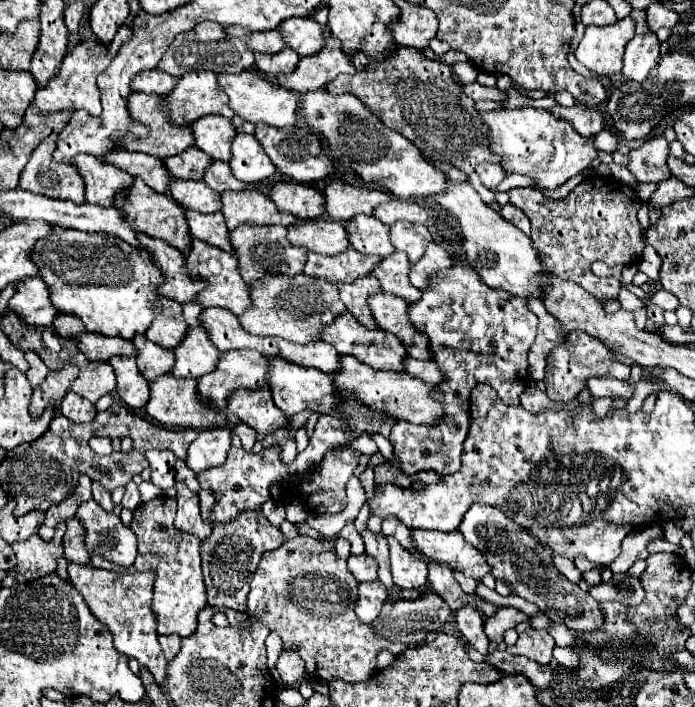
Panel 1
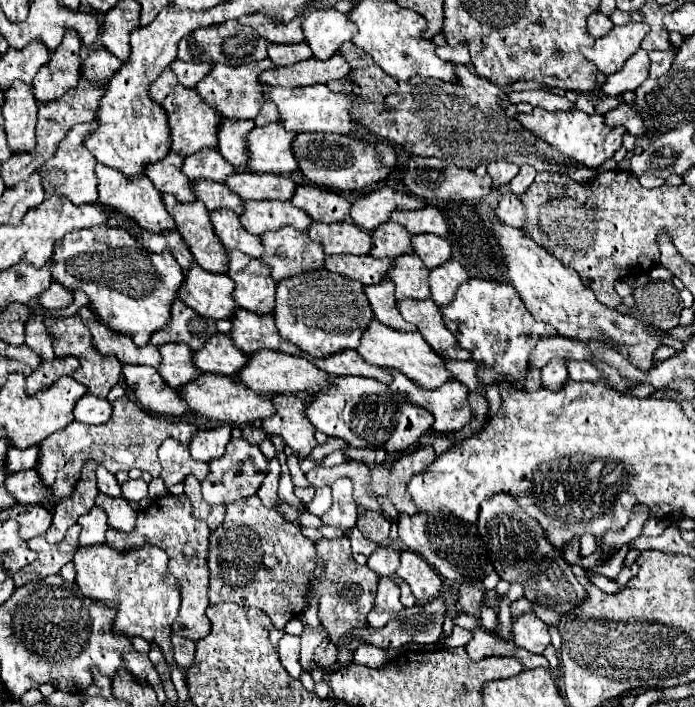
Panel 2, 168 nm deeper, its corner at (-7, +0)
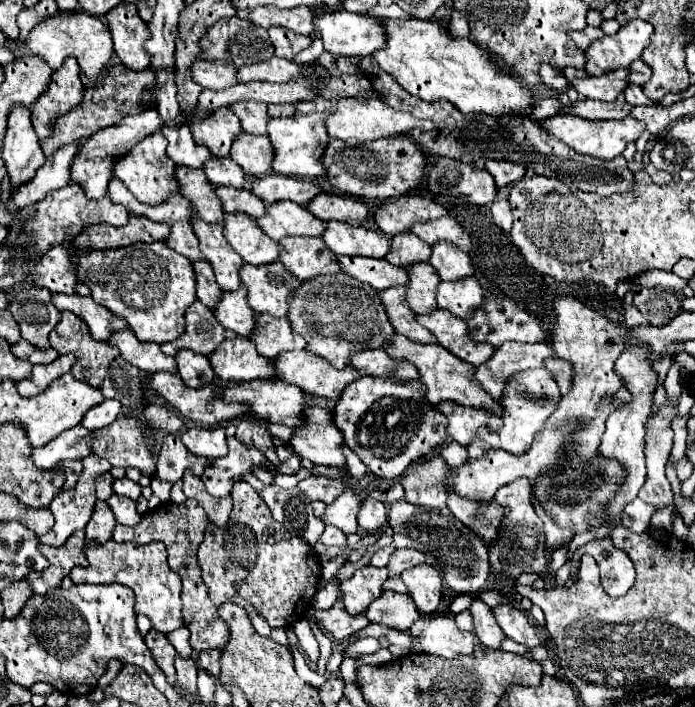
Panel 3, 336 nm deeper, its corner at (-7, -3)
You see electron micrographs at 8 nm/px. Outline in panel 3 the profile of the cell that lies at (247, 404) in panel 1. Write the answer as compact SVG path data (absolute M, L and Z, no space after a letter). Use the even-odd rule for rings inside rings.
M307 407L305 425L297 427L289 439L293 451L317 465L341 467L345 457L341 453L343 435L333 425L331 411L323 407Z

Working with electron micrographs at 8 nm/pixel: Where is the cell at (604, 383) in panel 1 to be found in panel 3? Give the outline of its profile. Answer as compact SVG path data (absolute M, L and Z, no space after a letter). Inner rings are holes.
M547 359L545 367L555 375L559 389L565 395L571 389L571 383L573 383L573 365L565 363L563 359Z

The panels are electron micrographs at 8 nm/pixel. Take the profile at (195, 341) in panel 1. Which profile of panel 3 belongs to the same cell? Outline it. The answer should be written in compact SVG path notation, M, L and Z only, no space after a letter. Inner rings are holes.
M247 337L225 339L213 355L209 355L215 375L223 381L253 381L271 379L275 375L271 361L257 353L255 345Z

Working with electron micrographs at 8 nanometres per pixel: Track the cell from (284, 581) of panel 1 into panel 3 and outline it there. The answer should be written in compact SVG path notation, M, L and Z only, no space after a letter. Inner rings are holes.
M363 567L357 569L349 579L341 581L341 593L343 593L343 605L345 611L351 615L365 613L369 603L377 599L383 591L383 583L387 581L387 569L377 567Z

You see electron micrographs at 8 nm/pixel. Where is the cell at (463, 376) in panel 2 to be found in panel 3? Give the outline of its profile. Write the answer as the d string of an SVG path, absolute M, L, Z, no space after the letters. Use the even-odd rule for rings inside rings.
M505 343L489 361L477 367L477 381L493 399L501 399L503 385L511 375L525 369L543 367L545 359L555 357L549 343Z

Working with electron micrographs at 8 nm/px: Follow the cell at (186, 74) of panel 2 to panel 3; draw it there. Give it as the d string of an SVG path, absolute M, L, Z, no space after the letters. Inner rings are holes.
M195 61L191 65L191 77L205 89L225 89L235 85L235 65L225 61Z

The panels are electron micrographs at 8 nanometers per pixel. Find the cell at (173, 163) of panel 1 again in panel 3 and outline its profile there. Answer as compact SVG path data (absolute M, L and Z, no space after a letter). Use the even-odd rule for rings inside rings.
M211 157L209 163L205 163L203 167L205 177L209 179L211 185L219 187L219 185L229 185L229 187L245 187L245 173L243 169L229 157Z

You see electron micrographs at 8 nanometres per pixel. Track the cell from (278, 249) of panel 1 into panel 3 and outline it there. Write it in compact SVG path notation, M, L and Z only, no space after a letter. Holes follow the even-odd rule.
M285 237L279 245L279 261L301 281L339 271L337 257L329 251L321 237Z

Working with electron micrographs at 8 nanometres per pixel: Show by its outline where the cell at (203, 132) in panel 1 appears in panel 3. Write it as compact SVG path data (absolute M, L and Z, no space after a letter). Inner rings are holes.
M237 135L237 141L231 145L231 159L247 173L261 177L271 169L273 149L267 135Z

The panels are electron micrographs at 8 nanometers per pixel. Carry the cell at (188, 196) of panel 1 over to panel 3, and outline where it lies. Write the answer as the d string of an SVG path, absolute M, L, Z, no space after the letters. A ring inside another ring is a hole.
M215 187L217 197L221 199L223 211L227 213L235 213L235 211L243 211L251 217L261 217L265 215L265 203L253 195L249 189L235 189L235 187Z

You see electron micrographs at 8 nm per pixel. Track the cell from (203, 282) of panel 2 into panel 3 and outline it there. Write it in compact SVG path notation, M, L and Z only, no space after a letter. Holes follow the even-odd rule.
M243 285L237 291L225 291L217 301L217 305L213 307L213 315L225 329L249 337L255 327L255 311L249 309L245 297L247 291Z

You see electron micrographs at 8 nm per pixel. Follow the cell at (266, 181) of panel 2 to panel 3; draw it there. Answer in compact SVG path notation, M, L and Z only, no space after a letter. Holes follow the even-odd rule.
M273 173L273 175L265 175L261 179L255 179L251 183L251 191L267 205L271 205L275 201L289 199L289 201L299 203L299 205L305 207L323 189L315 181L293 179L293 177Z

